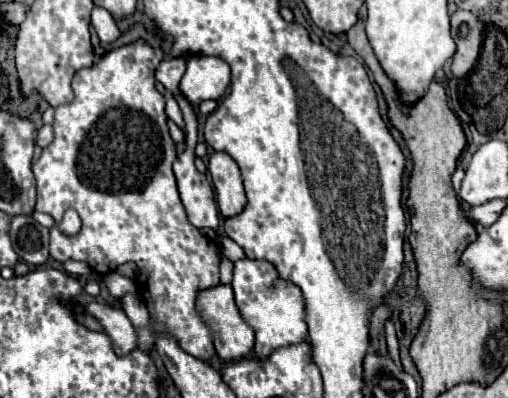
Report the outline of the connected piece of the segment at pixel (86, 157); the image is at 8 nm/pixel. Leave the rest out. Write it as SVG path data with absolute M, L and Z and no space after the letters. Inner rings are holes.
M136 41L106 53L96 65L80 69L74 75L72 89L76 97L72 103L54 109L54 139L42 149L40 159L32 165L38 189L36 211L48 213L54 219L54 227L50 227L50 255L56 261L84 261L100 275L116 271L122 263L134 261L138 265L138 293L150 311L154 329L176 339L178 347L188 355L208 361L214 355L214 343L208 325L196 309L196 297L202 289L220 283L220 253L212 239L190 225L178 195L176 177L172 173L176 145L166 125L166 101L154 87L154 69L162 57L162 51L148 47L144 41ZM118 135L126 137L126 147L122 149ZM70 207L76 209L82 219L82 231L76 237L66 237L58 231L58 221Z

